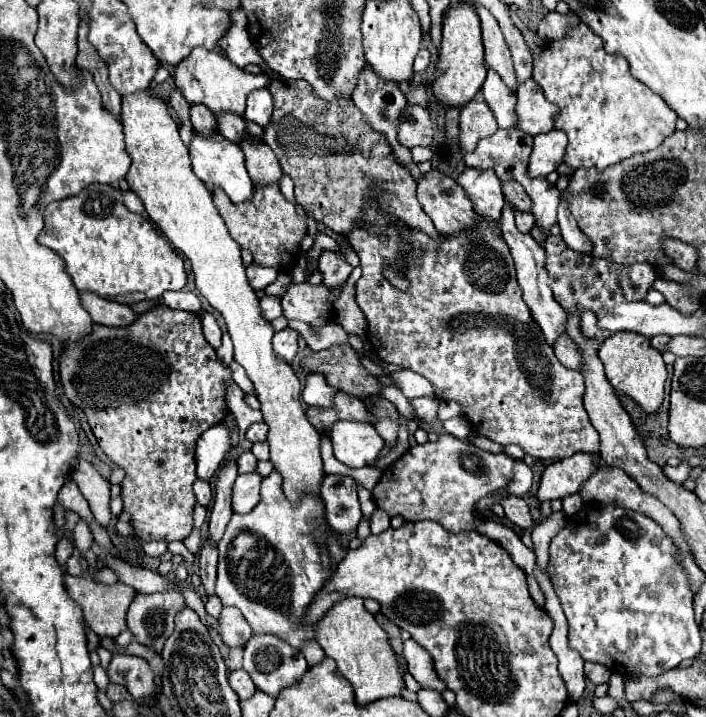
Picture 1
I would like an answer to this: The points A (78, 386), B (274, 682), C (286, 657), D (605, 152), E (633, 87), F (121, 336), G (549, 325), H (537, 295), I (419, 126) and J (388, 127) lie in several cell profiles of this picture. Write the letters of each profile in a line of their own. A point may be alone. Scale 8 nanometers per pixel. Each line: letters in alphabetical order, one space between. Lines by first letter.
A F
B C
D E
G H
I
J

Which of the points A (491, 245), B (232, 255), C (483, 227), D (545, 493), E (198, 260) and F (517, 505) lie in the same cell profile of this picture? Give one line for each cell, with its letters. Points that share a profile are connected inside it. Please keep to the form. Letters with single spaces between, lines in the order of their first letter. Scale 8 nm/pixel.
A C
B E
D
F

